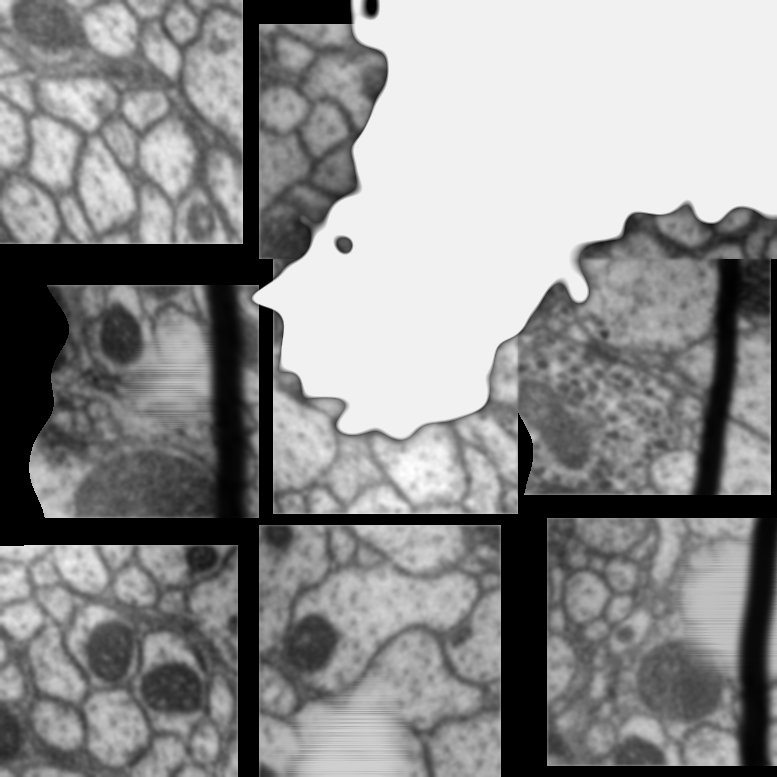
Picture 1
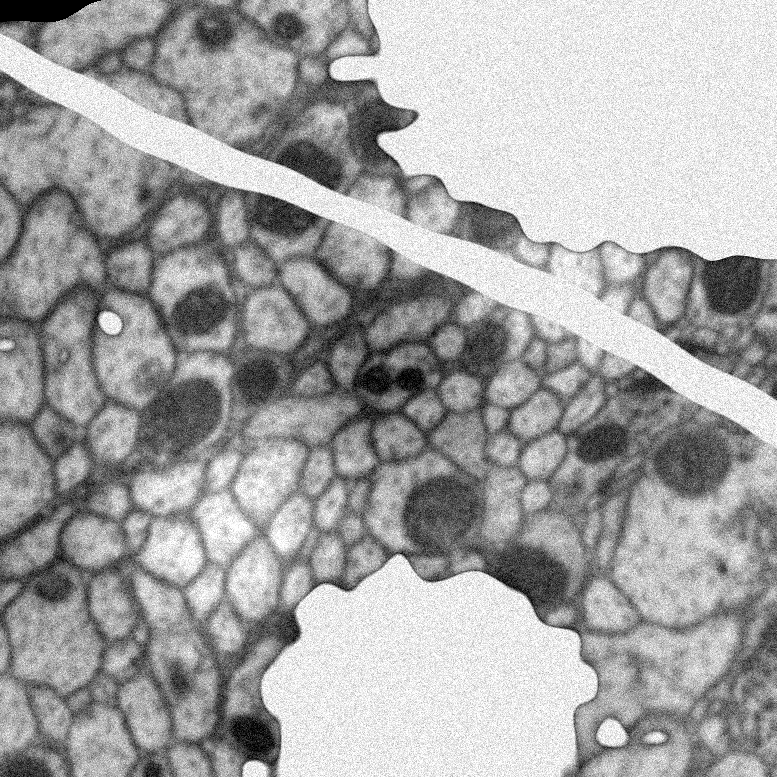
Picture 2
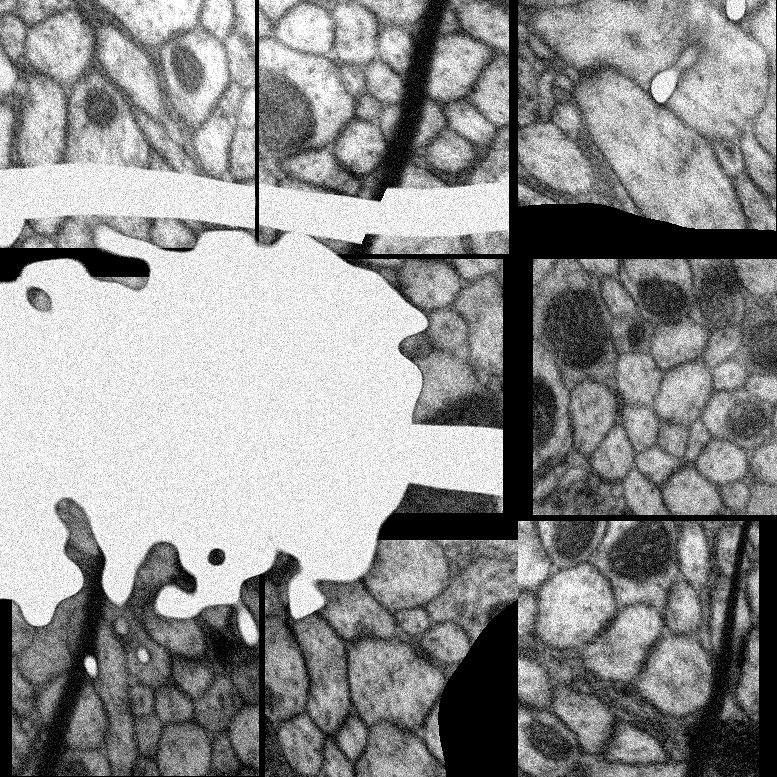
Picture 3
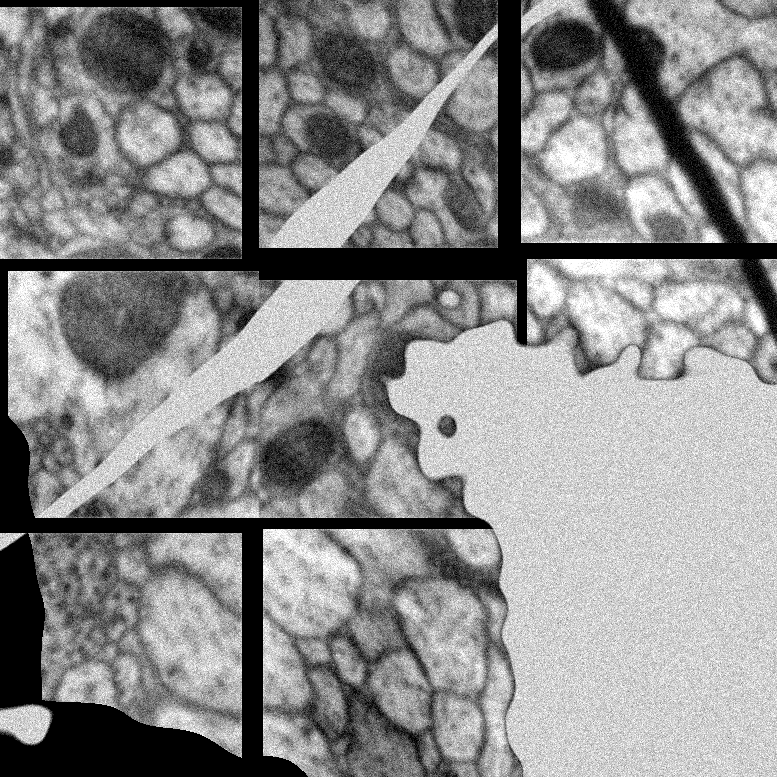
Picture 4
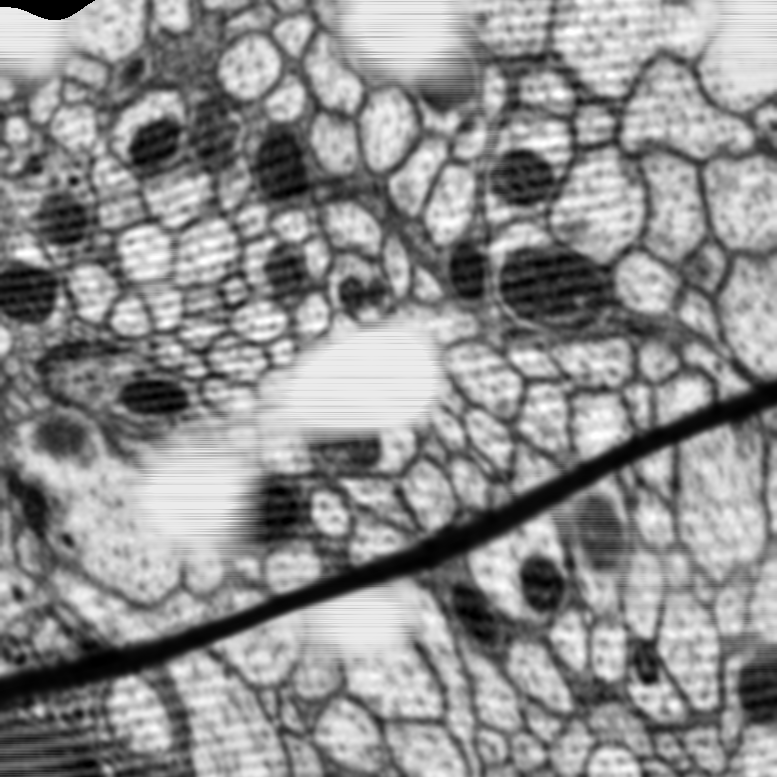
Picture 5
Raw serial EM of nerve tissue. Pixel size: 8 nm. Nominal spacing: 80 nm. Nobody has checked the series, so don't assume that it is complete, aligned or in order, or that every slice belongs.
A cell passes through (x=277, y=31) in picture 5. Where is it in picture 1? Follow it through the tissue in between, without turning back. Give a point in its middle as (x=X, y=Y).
(x=21, y=620)

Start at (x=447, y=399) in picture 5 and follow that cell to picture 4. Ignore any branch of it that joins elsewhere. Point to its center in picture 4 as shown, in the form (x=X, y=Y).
(x=545, y=290)

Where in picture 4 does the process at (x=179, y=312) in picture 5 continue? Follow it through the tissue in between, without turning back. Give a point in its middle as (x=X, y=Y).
(x=212, y=139)

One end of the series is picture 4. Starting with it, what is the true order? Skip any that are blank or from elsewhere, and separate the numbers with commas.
4, 1, 3, 2, 5

